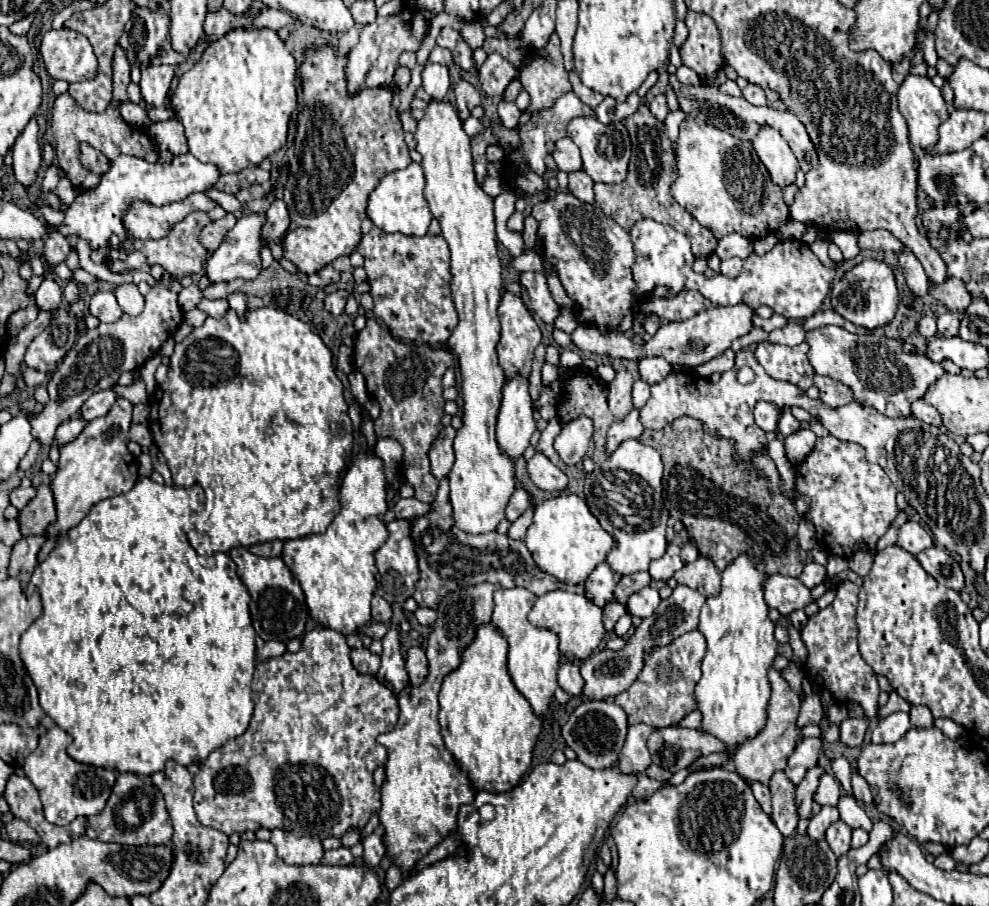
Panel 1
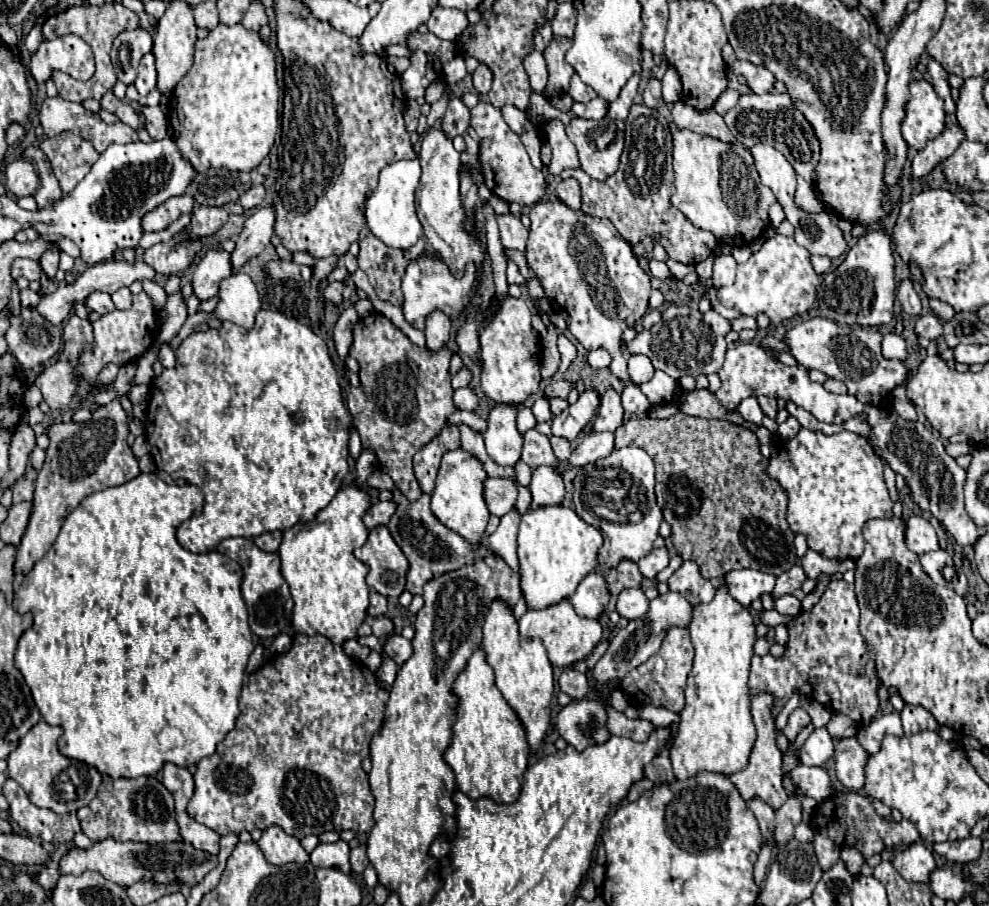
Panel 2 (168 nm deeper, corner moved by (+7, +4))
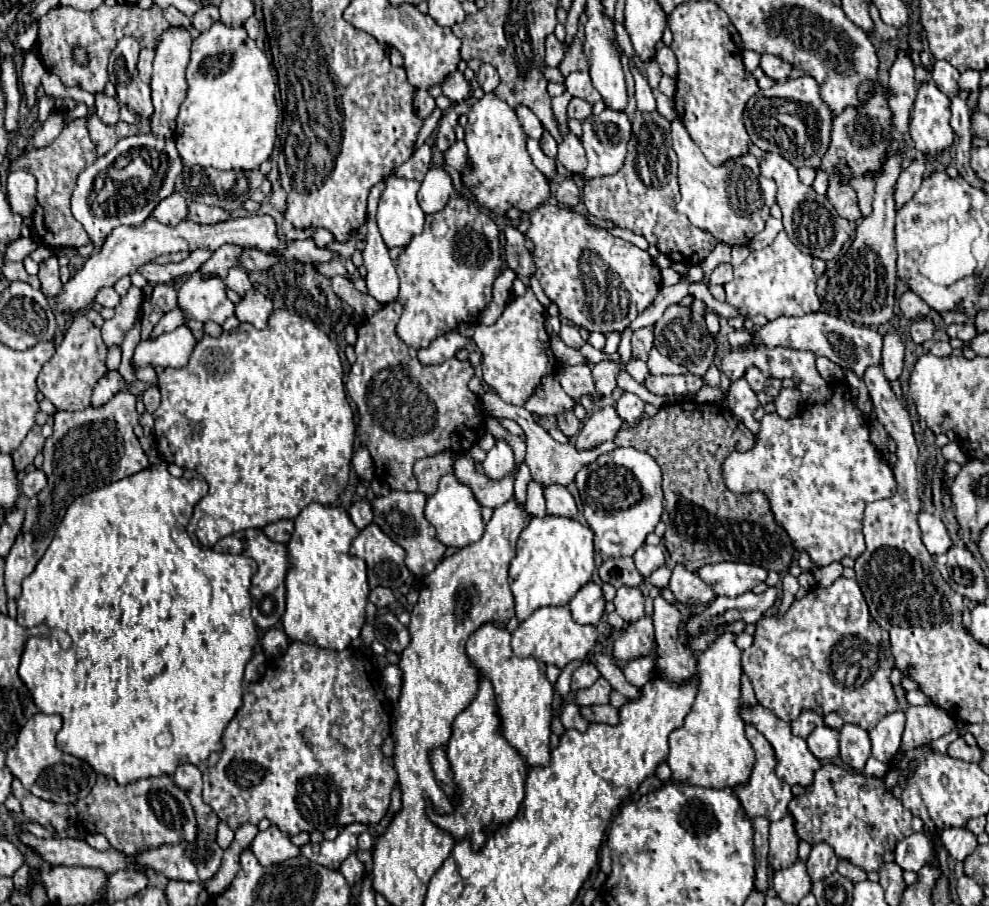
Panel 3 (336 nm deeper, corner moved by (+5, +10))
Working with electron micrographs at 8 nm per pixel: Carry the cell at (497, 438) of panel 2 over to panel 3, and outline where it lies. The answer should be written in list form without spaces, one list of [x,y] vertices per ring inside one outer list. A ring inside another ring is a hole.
[[[497,440],[495,446],[487,452],[487,458],[481,462],[485,476],[491,480],[501,480],[513,474],[515,470],[515,458],[513,450],[505,440]]]

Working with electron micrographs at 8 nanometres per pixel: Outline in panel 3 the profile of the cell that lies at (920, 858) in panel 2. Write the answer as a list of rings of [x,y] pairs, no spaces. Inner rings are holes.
[[[915,832],[909,838],[905,838],[903,842],[899,842],[899,846],[895,848],[895,856],[897,856],[895,862],[903,870],[919,872],[919,868],[923,864],[933,862],[933,848],[931,848],[931,842],[925,832]]]

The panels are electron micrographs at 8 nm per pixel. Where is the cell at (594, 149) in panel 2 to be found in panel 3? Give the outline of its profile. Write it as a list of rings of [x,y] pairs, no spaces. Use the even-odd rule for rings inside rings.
[[[603,110],[599,116],[589,116],[583,122],[583,148],[589,160],[589,166],[585,168],[585,178],[615,174],[625,162],[625,146],[629,138],[631,122],[627,114]]]

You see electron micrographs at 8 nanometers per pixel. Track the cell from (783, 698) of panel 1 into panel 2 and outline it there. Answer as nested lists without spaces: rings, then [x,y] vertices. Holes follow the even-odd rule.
[[[759,692],[757,696],[753,696],[751,700],[753,704],[753,722],[755,722],[755,728],[757,728],[757,740],[755,740],[755,746],[751,750],[751,756],[749,756],[749,762],[743,770],[731,774],[731,782],[737,786],[737,790],[741,792],[741,796],[745,798],[745,802],[749,802],[751,798],[761,798],[765,800],[771,808],[781,808],[781,804],[787,800],[787,792],[783,788],[783,782],[781,782],[781,750],[777,746],[777,726],[775,726],[775,720],[773,720],[773,706],[775,706],[775,696],[771,692]]]

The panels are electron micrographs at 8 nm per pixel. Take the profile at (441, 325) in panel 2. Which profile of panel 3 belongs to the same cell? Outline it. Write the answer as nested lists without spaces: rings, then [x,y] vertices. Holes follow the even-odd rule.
[[[447,332],[443,336],[439,336],[429,348],[423,348],[417,352],[417,360],[425,366],[435,366],[435,364],[443,364],[445,360],[453,358],[461,348],[467,348],[469,340],[463,334],[457,332]]]

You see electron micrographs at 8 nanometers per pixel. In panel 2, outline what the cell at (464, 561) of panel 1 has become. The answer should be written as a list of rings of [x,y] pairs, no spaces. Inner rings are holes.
[[[393,490],[393,500],[397,502],[397,512],[393,514],[393,518],[389,522],[389,530],[409,560],[407,590],[411,594],[423,594],[423,586],[429,580],[433,580],[445,572],[453,572],[463,566],[475,564],[477,560],[483,560],[487,556],[495,556],[495,552],[489,546],[485,546],[485,544],[475,546],[469,540],[465,540],[463,536],[459,536],[457,532],[443,526],[429,508],[431,494],[421,494],[421,498],[411,504],[409,500],[405,500],[405,496],[401,496],[401,492]]]

